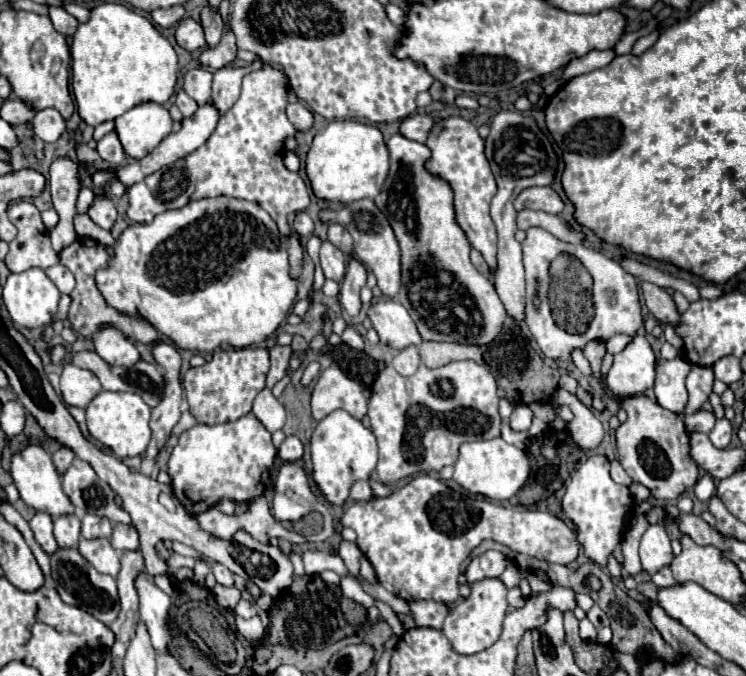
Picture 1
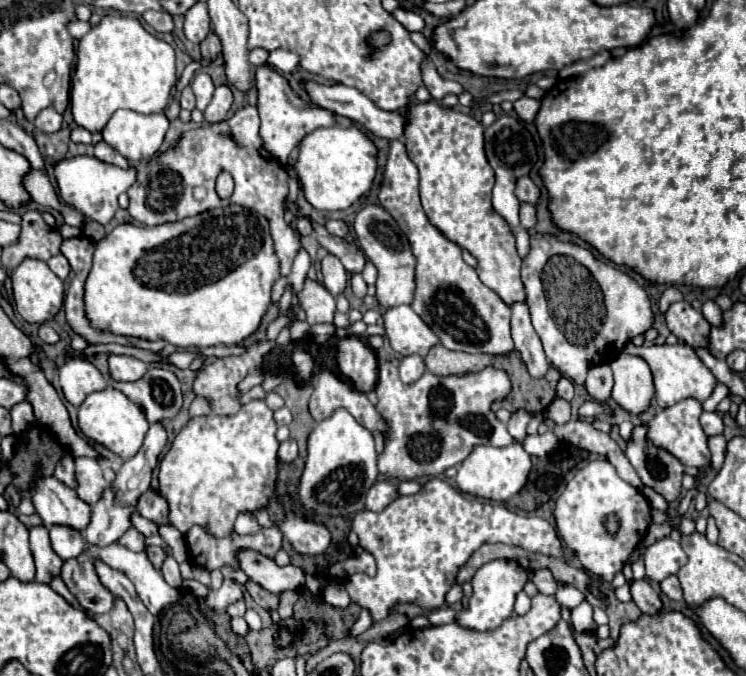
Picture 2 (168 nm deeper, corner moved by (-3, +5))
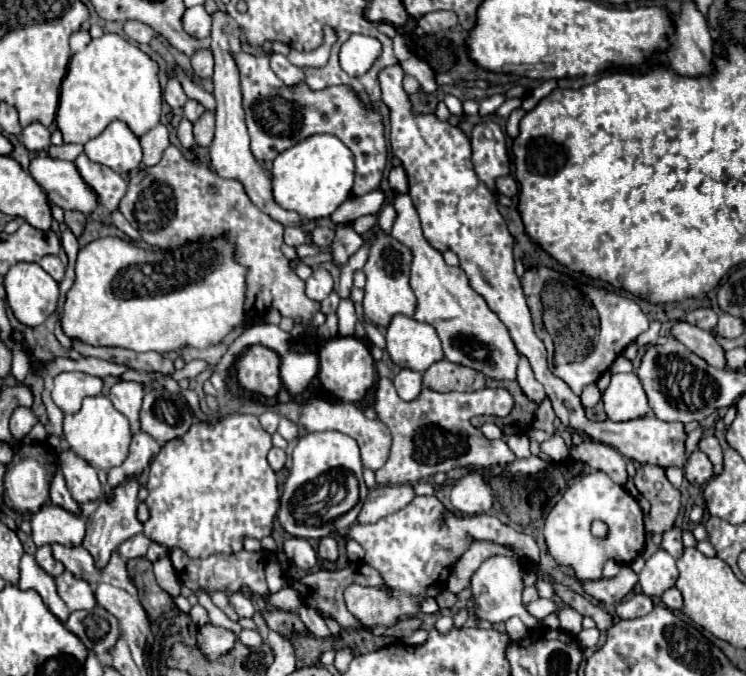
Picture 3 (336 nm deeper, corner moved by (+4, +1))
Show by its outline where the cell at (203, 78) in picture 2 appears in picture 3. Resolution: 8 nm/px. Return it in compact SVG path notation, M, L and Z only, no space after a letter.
M188 100L184 106L184 116L194 124L200 116L204 114L204 108L200 104L196 104L196 100Z

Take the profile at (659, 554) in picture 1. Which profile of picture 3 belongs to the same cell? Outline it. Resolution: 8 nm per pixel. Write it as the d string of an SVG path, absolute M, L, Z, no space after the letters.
M658 550L656 554L652 554L652 558L646 560L646 566L638 576L640 576L638 584L642 586L642 592L646 596L650 598L662 596L678 580L676 560L668 552Z

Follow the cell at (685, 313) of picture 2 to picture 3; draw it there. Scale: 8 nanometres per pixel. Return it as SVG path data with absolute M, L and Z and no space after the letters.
M678 322L672 328L672 336L680 340L684 346L688 346L692 352L696 352L700 358L704 358L710 366L726 368L724 348L716 342L712 332L700 330L698 326L692 326L688 322Z

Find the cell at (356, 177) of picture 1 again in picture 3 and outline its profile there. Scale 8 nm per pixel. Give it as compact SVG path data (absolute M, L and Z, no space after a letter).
M316 134L310 136L308 140L302 140L300 144L284 150L282 154L276 156L274 164L272 164L272 196L276 200L276 204L280 204L284 210L294 210L298 212L300 218L308 218L308 220L316 220L316 218L326 218L330 216L348 196L354 184L354 156L348 150L348 146L344 142L340 142L336 136L332 134Z

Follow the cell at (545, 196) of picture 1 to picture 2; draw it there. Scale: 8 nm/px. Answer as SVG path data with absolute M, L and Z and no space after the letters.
M519 178L517 180L517 188L515 188L515 196L519 198L519 202L527 202L527 204L537 204L541 200L541 190L539 186L529 178Z

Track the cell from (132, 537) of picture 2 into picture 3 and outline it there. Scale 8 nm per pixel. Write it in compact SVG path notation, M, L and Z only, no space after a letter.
M136 534L132 538L128 538L124 544L118 546L118 554L122 558L138 558L138 556L146 556L146 550L150 546L150 540L144 534Z

